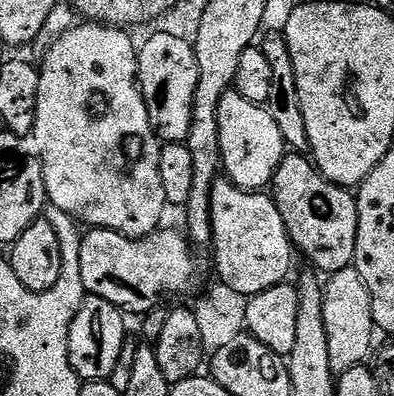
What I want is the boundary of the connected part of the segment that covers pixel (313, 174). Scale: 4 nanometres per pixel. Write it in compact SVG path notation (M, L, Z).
M287 153L274 174L272 198L280 209L280 217L284 217L284 225L288 229L295 252L301 258L303 255L315 267L315 272L326 271L327 276L332 276L353 264L358 232L358 201L353 190L329 183L305 154Z

